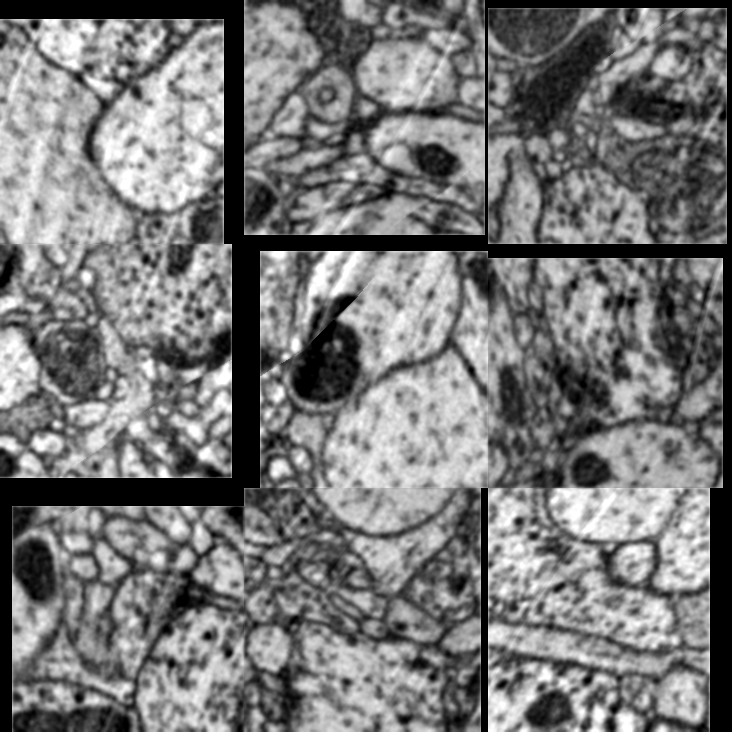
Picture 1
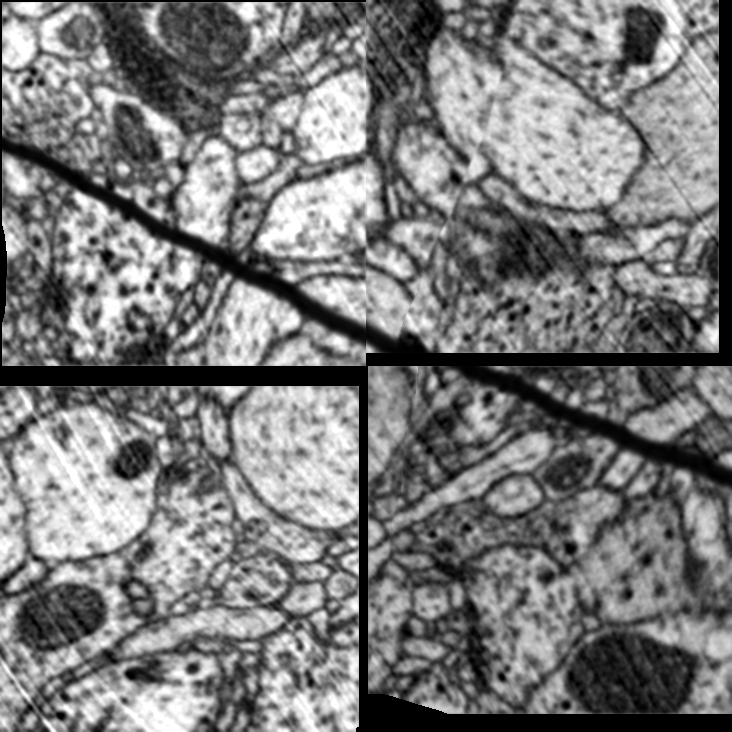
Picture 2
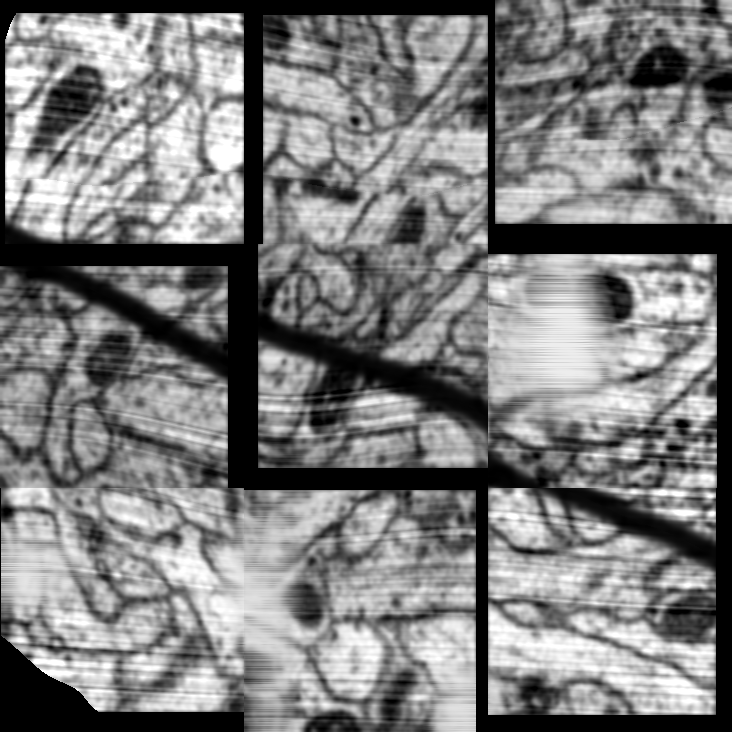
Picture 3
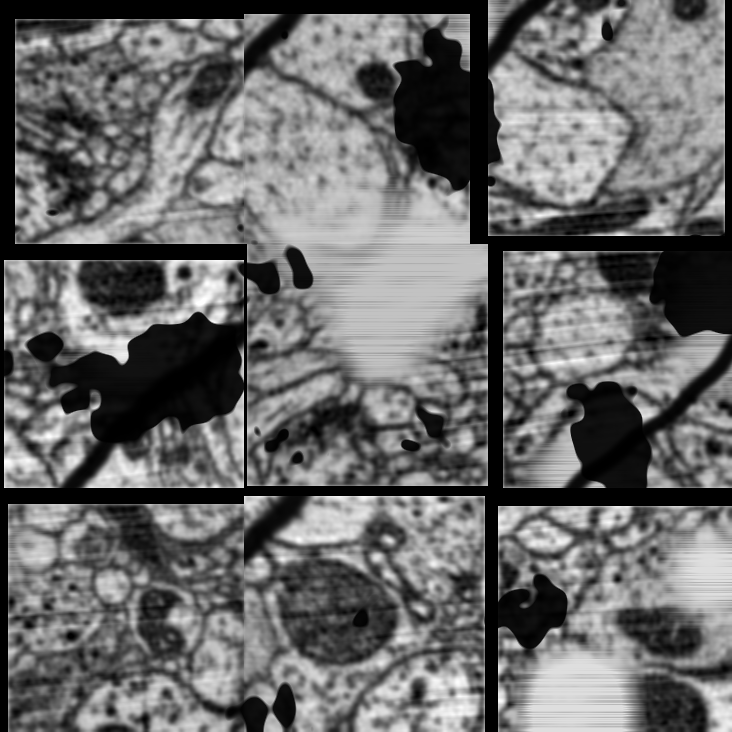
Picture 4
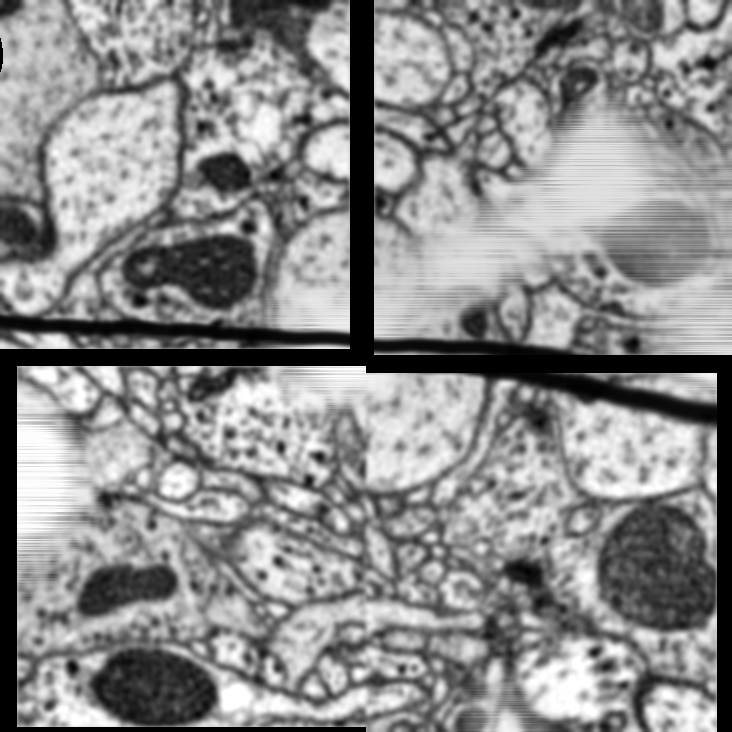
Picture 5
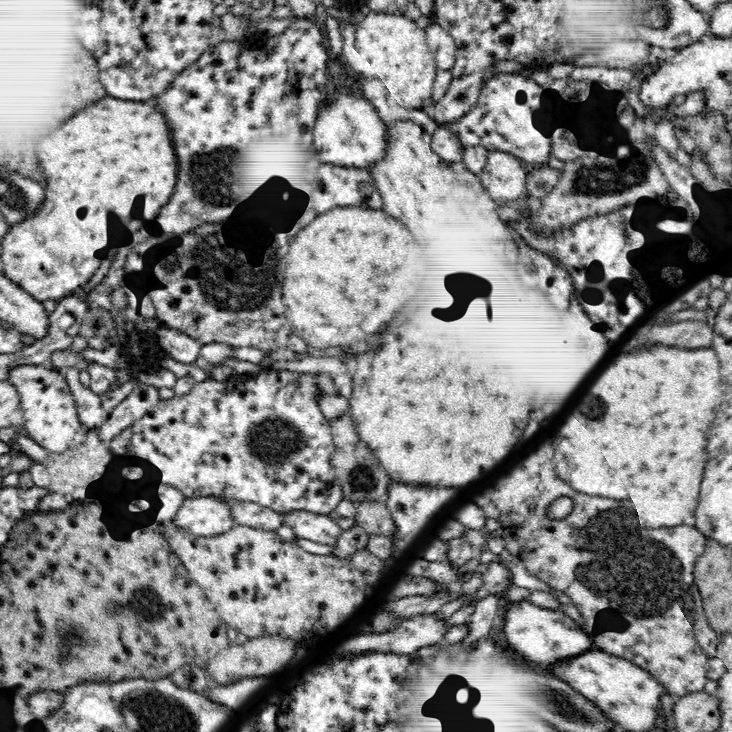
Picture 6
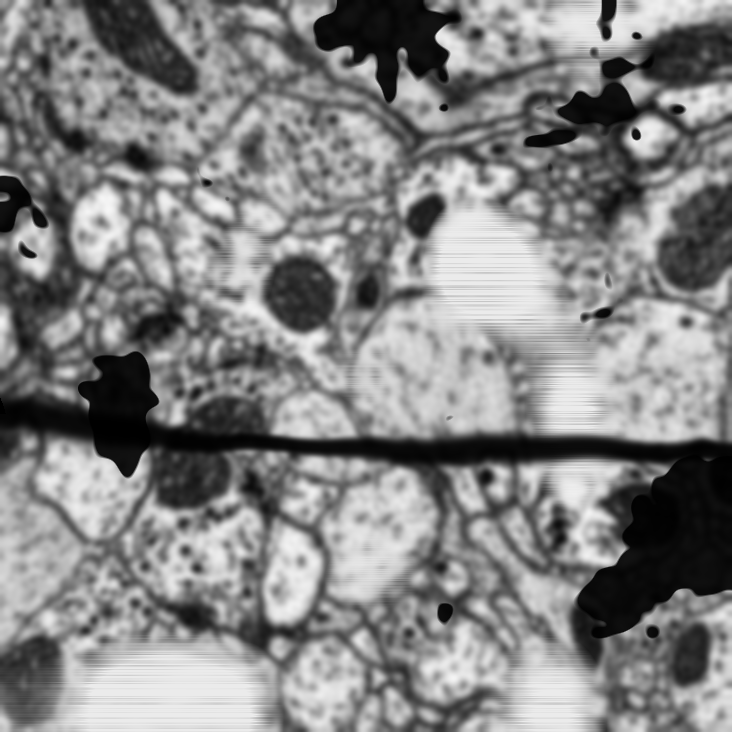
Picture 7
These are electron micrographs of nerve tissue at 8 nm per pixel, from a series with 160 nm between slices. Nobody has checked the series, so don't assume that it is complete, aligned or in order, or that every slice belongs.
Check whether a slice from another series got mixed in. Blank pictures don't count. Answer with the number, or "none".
3

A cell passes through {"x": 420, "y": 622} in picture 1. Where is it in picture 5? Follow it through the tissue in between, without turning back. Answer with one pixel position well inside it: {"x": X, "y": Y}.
{"x": 378, "y": 548}

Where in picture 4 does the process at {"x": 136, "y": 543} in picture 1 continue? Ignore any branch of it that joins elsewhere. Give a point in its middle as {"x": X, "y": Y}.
{"x": 576, "y": 512}

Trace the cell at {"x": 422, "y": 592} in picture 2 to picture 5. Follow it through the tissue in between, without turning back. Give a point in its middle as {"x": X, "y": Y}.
{"x": 334, "y": 676}

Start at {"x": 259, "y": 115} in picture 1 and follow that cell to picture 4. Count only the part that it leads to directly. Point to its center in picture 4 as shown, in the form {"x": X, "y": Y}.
{"x": 560, "y": 141}

